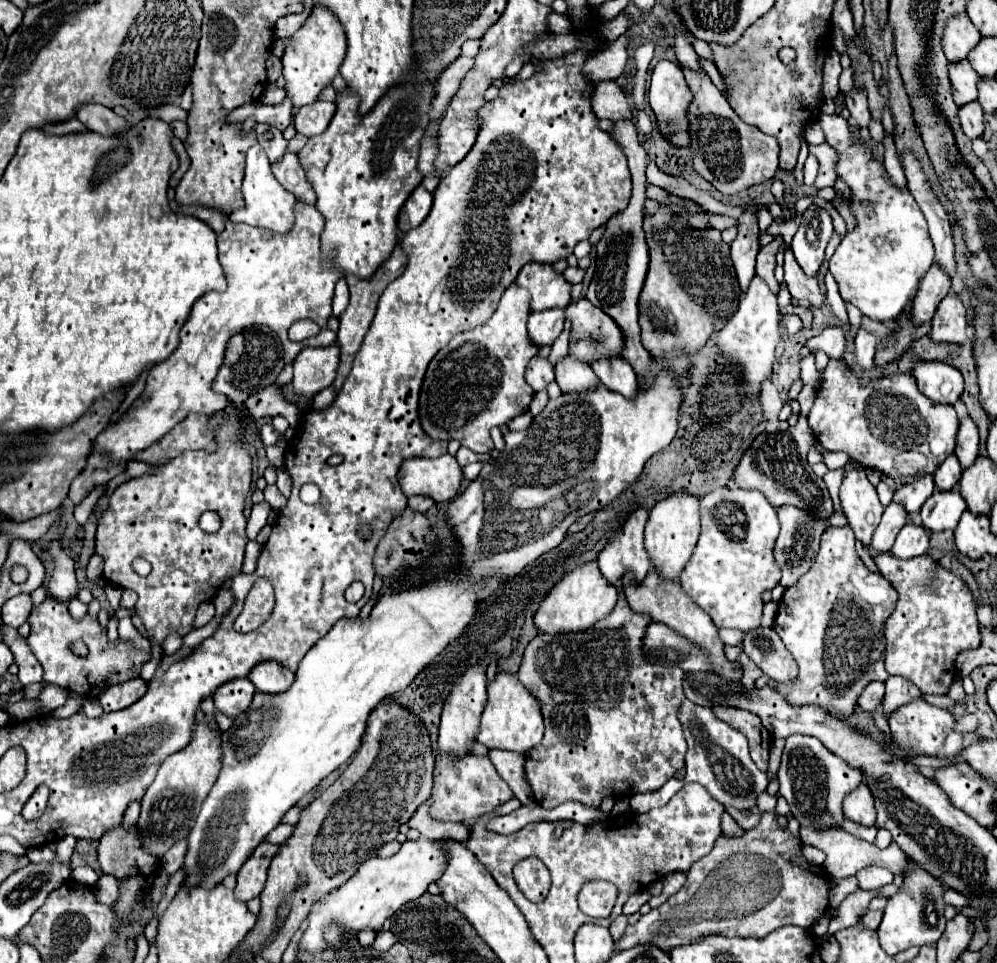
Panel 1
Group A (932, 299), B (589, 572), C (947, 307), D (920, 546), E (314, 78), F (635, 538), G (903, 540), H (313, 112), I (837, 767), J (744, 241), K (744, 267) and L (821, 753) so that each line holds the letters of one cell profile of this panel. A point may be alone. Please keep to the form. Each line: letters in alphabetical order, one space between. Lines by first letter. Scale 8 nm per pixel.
A
B
C
D G
E
F
H
I L
J K

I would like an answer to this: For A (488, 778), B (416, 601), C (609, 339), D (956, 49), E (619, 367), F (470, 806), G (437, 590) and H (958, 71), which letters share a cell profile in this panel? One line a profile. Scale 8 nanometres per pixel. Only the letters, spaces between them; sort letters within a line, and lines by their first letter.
A F
B G
C
D
E
H

